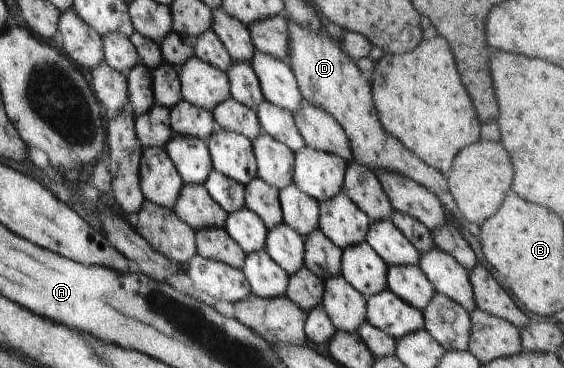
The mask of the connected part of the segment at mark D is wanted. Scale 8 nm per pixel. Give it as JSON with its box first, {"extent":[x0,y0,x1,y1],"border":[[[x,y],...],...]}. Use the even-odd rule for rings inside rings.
{"extent":[287,20,479,236],"border":[[[287,20],[290,38],[290,50],[287,62],[296,78],[302,97],[311,104],[324,108],[341,125],[350,142],[353,160],[363,163],[371,170],[393,171],[428,188],[442,202],[444,208],[451,212],[451,220],[455,220],[473,236],[479,234],[479,226],[465,222],[457,213],[458,208],[448,187],[446,176],[436,168],[424,163],[414,152],[391,136],[378,118],[378,110],[372,99],[372,86],[361,75],[361,71],[343,49],[341,44],[332,39],[323,29],[312,31],[303,28],[299,23]]]}

